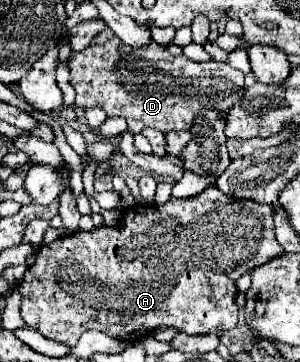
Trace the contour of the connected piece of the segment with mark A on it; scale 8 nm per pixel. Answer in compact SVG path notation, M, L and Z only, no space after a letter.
M209 185L207 189L203 189L195 197L169 199L163 205L133 205L133 207L123 211L119 227L105 227L103 225L103 227L95 227L91 231L77 231L69 237L55 239L51 245L39 247L35 263L27 269L23 281L19 283L21 293L23 293L21 317L23 317L27 327L37 329L43 337L57 341L57 343L65 343L65 345L77 345L81 333L89 331L89 329L103 331L109 337L115 337L115 339L121 339L121 341L127 341L127 343L141 341L145 335L155 331L159 325L175 327L177 331L183 331L187 335L207 335L207 333L217 333L217 329L229 331L237 325L237 317L239 317L239 307L235 303L235 297L239 293L237 285L235 285L237 279L243 273L255 269L257 265L263 265L265 261L269 261L269 259L273 259L281 253L283 253L283 249L281 249L281 245L277 245L277 239L273 237L273 209L269 205L259 205L255 201L229 197L229 195L221 193L215 185Z

